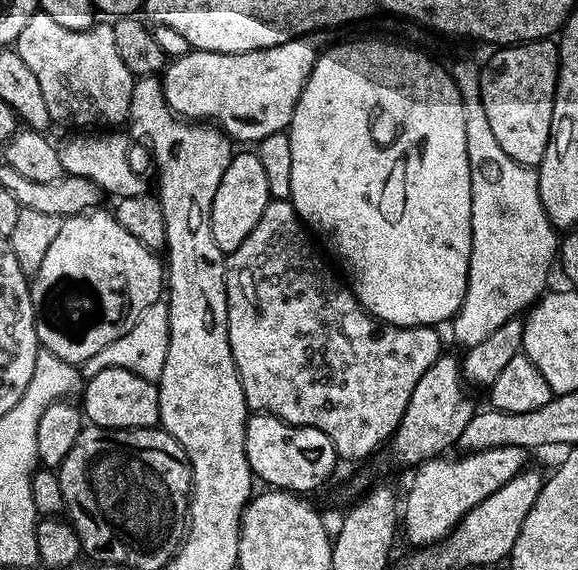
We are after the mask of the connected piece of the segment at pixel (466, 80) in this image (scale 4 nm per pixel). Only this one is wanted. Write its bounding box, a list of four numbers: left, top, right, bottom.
[452,60,560,349]

